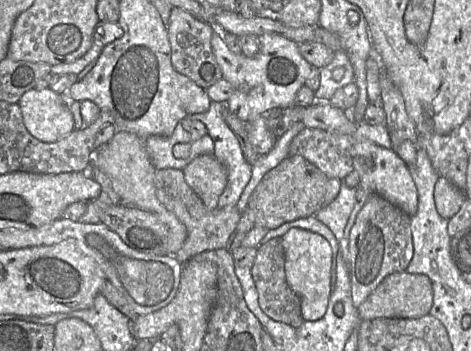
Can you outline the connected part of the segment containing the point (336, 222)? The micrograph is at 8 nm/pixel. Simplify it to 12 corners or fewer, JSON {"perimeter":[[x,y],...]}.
{"perimeter":[[342,183],[337,197],[314,216],[337,240],[356,202],[356,189]]}

